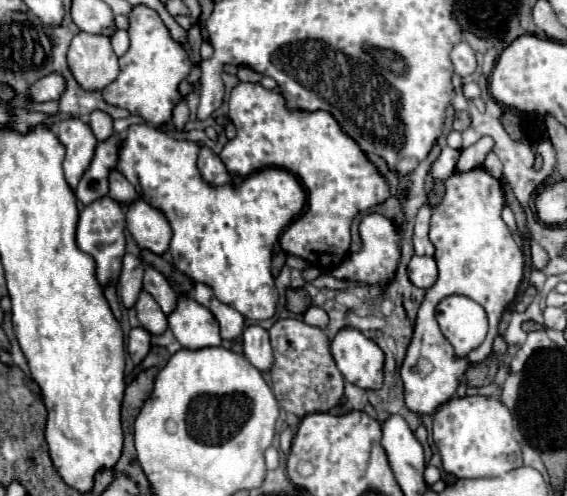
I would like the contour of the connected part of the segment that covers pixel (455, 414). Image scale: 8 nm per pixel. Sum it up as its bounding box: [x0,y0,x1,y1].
[433,398,523,478]

